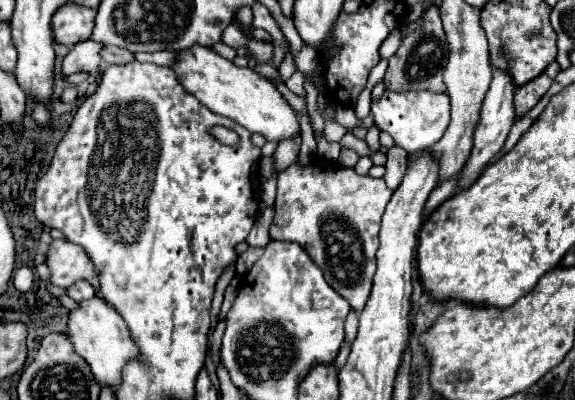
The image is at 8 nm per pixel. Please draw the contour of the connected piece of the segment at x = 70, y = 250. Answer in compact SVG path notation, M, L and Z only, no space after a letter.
M53 240L47 252L47 266L51 270L51 282L55 286L69 288L77 280L87 280L95 288L95 294L103 298L99 270L81 246L69 240Z

